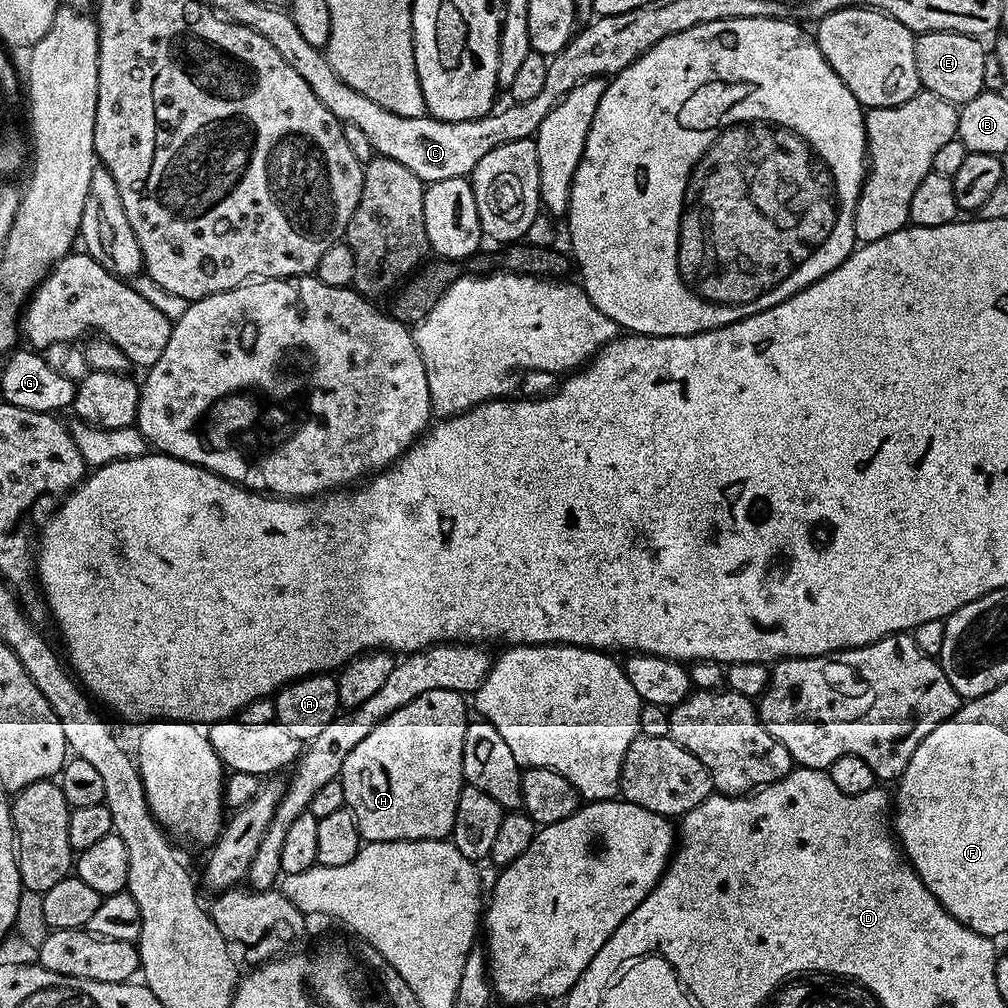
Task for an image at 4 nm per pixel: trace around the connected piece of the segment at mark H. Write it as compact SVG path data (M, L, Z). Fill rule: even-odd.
M426 690L426 694L418 694L418 698L414 698L406 706L394 710L394 714L390 714L390 718L378 722L378 726L374 726L374 730L370 730L370 735L362 738L362 742L358 742L358 746L354 746L354 750L350 750L338 779L342 782L344 803L348 811L356 819L360 835L365 841L443 840L451 837L454 814L458 810L458 794L466 786L464 783L464 771L462 770L462 746L470 723L470 715L468 716L468 708L464 705L464 700L465 697L454 690Z

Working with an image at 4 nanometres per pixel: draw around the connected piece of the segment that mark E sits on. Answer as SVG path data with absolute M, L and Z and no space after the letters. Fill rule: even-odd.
M922 32L916 36L916 65L918 78L923 91L938 94L938 98L949 100L951 104L962 105L970 102L979 92L985 91L984 86L984 58L986 49L981 41L974 36L958 34L957 32Z

